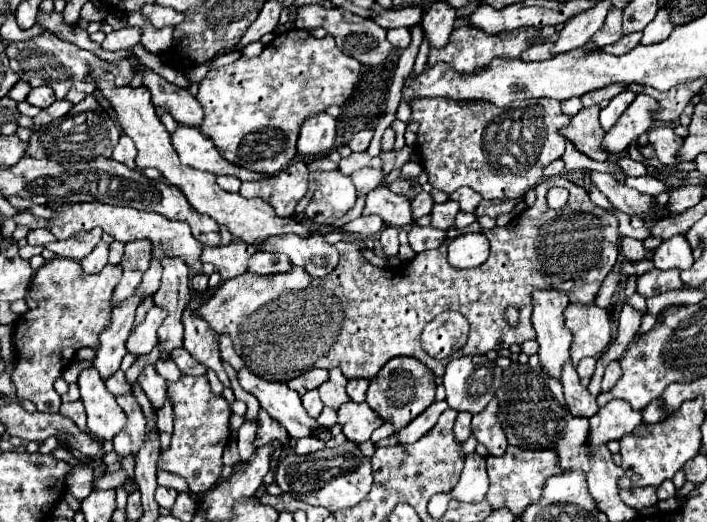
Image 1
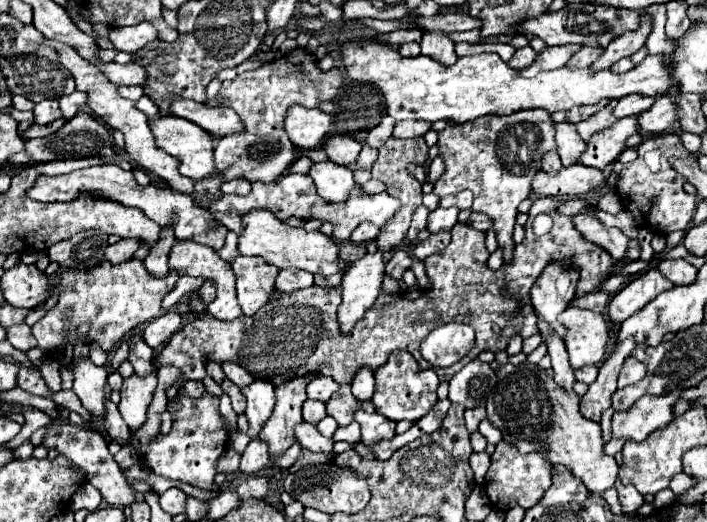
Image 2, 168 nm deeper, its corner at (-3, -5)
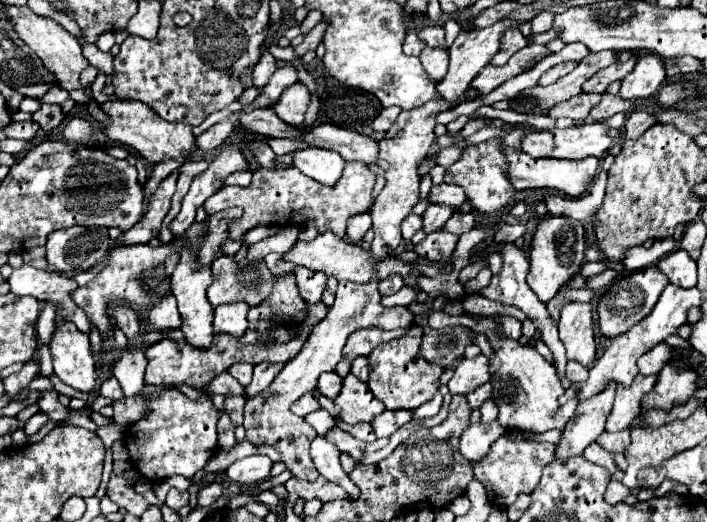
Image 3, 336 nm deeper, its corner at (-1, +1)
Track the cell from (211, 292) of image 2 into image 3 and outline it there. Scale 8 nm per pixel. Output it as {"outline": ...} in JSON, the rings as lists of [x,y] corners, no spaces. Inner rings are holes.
{"outline":[[[222,255],[212,263],[214,283],[208,289],[208,301],[218,307],[224,303],[244,301],[248,305],[260,305],[272,291],[272,273],[264,261],[236,261],[230,255]]]}

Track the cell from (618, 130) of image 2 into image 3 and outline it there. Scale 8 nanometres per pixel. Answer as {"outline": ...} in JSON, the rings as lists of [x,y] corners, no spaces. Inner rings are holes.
{"outline":[[[602,123],[580,125],[570,129],[556,129],[554,131],[554,149],[548,157],[554,159],[584,159],[584,157],[602,157],[612,139],[606,135],[608,127]]]}

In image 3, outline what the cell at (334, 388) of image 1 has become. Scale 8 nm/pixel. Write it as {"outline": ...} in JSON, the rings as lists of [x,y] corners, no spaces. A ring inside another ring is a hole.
{"outline":[[[348,373],[348,377],[344,379],[344,387],[334,403],[342,409],[340,417],[348,425],[370,423],[372,417],[378,417],[384,411],[384,405],[376,397],[372,397],[368,385],[352,377],[352,373]]]}

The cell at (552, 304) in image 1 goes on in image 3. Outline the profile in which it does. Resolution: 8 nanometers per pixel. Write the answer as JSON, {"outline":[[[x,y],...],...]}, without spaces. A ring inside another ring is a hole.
{"outline":[[[548,215],[544,221],[538,223],[530,247],[528,285],[540,297],[540,301],[548,303],[560,291],[560,287],[564,287],[580,271],[580,265],[584,261],[584,249],[586,239],[580,221],[568,221],[566,217]]]}

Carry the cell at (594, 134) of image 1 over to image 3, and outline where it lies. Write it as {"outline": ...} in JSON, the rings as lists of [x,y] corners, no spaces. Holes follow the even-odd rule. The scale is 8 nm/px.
{"outline":[[[604,93],[602,95],[602,101],[590,111],[590,115],[594,119],[608,119],[620,111],[628,111],[632,107],[632,101],[624,101],[620,95],[610,95],[610,93]]]}

